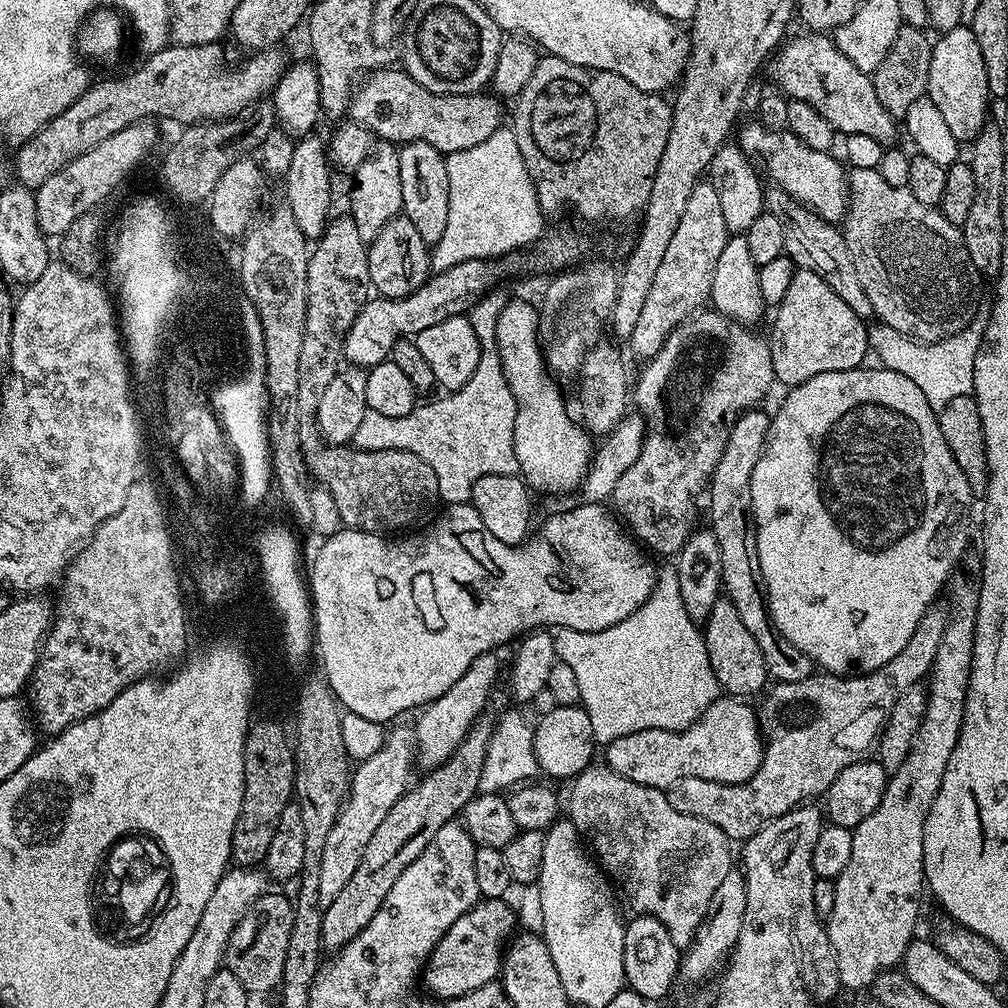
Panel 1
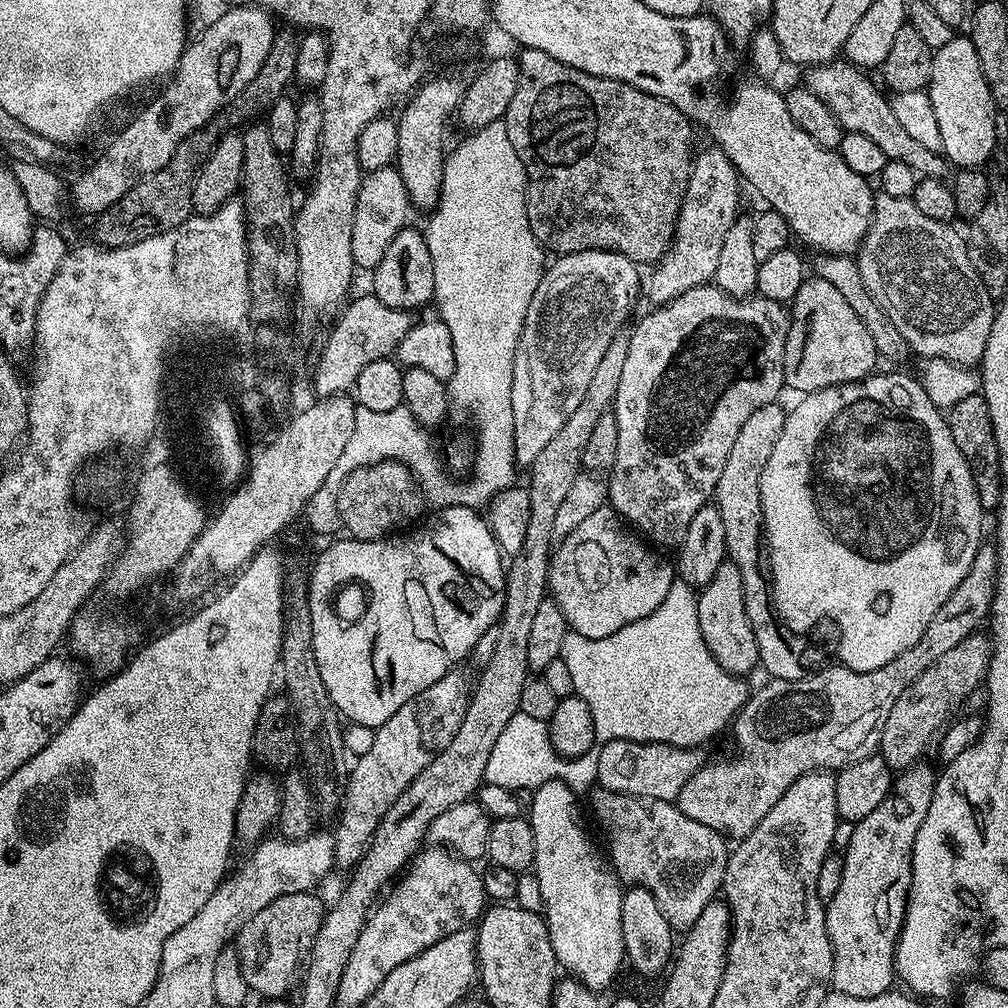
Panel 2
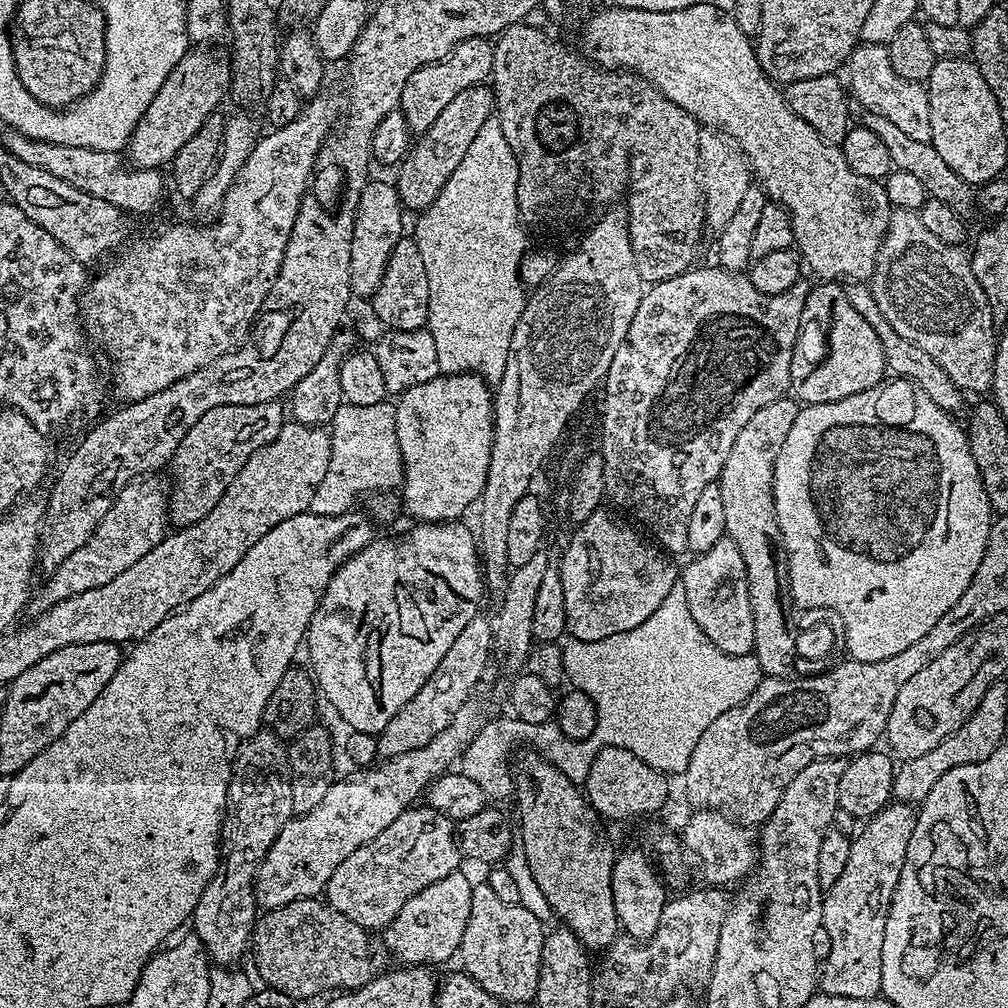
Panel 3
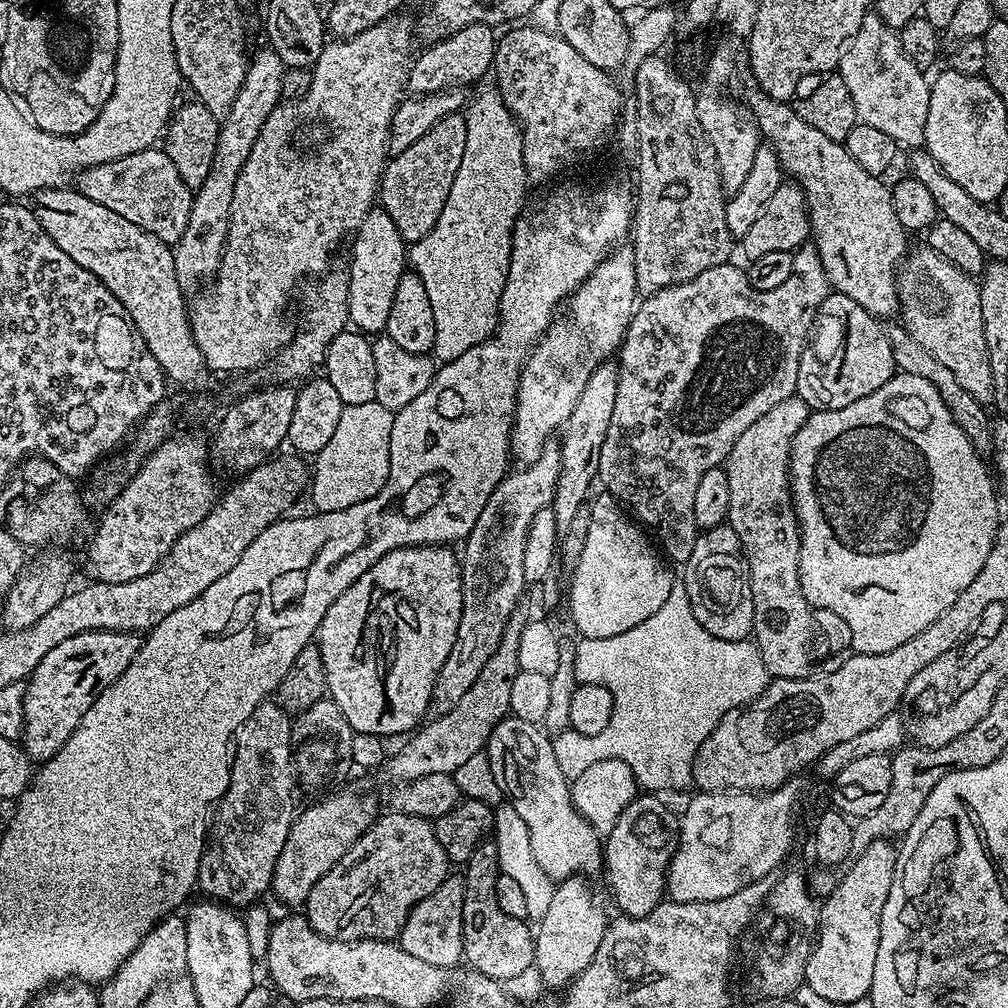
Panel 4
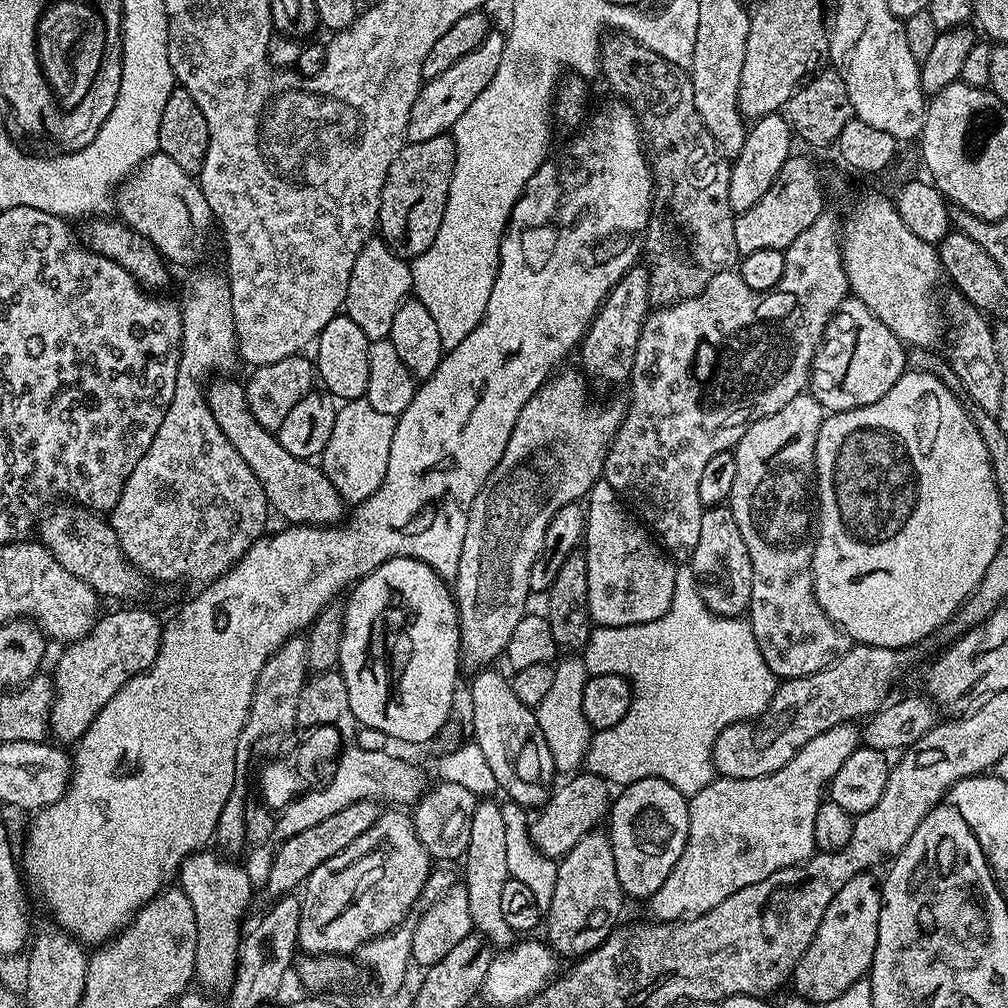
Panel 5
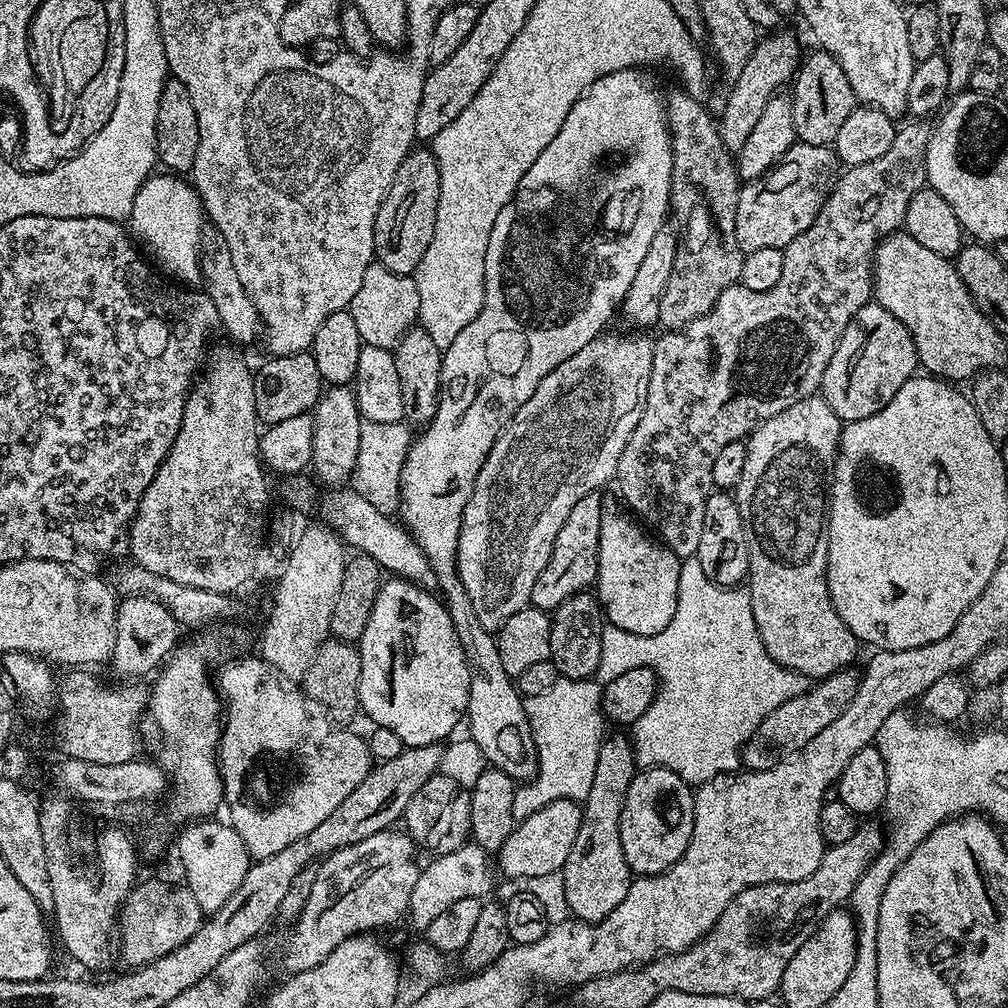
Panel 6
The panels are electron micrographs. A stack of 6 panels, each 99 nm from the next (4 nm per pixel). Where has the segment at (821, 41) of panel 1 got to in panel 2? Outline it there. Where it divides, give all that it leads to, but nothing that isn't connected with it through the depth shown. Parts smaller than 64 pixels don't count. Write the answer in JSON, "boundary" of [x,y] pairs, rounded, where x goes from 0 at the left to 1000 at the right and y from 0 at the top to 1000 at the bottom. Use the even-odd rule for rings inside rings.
{"boundary":[[[830,58],[820,60],[817,63],[807,63],[799,71],[802,72],[796,79],[797,86],[812,93],[812,97],[815,97],[819,105],[823,105],[823,113],[831,117],[838,131],[859,133],[859,137],[864,137],[875,148],[875,153],[879,153],[881,159],[899,161],[899,165],[903,165],[903,169],[907,169],[913,175],[937,177],[941,174],[942,164],[939,158],[934,152],[923,149],[909,138],[903,137],[902,131],[894,125],[887,113],[884,98],[878,94],[868,78],[861,79],[862,72],[858,68],[842,63],[840,59]]]}

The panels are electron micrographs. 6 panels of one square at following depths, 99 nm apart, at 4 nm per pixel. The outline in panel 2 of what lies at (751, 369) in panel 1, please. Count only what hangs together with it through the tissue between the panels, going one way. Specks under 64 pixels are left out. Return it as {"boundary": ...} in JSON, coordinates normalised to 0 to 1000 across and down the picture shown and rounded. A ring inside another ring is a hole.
{"boundary":[[[706,280],[681,288],[673,296],[646,308],[648,310],[641,311],[632,319],[631,326],[626,326],[621,360],[617,362],[617,371],[613,374],[613,387],[607,397],[605,410],[612,419],[613,442],[609,458],[601,472],[601,492],[606,503],[611,505],[611,511],[622,517],[632,529],[638,530],[648,541],[660,540],[661,543],[670,545],[681,534],[685,514],[688,514],[688,510],[692,510],[692,506],[696,506],[696,502],[707,495],[712,474],[716,474],[716,462],[720,462],[720,454],[732,436],[732,430],[736,428],[740,415],[744,415],[744,411],[748,411],[748,407],[756,403],[771,400],[775,396],[774,388],[779,388],[778,356],[784,310],[779,303],[761,298],[759,294],[753,292],[741,296],[725,294]]]}

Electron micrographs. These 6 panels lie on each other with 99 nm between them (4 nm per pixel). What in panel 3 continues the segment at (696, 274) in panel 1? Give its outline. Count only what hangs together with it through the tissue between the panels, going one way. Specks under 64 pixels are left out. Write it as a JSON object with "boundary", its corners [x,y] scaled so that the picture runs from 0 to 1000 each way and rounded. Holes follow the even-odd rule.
{"boundary":[[[695,126],[692,157],[694,185],[698,188],[698,221],[703,231],[713,232],[724,221],[724,216],[736,201],[740,188],[748,186],[748,172],[730,140],[708,127]]]}

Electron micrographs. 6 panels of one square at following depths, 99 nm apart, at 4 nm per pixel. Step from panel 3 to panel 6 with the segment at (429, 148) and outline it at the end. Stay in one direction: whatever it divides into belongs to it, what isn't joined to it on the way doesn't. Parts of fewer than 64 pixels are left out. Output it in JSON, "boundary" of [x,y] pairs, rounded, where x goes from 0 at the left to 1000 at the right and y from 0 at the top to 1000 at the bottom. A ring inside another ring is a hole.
{"boundary":[[[417,145],[405,152],[395,165],[395,173],[391,173],[391,181],[387,181],[387,188],[383,196],[379,196],[379,204],[371,220],[371,254],[383,268],[391,268],[391,272],[409,274],[415,260],[419,260],[419,252],[423,252],[423,244],[427,244],[427,236],[431,236],[431,220],[435,220],[435,196],[437,195],[437,174],[433,154],[424,146]]]}

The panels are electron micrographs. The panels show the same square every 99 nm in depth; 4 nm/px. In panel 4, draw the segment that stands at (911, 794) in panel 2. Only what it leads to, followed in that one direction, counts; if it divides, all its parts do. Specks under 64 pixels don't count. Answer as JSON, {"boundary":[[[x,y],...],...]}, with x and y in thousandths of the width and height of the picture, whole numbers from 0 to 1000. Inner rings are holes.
{"boundary":[[[880,832],[869,833],[864,839],[856,842],[836,862],[837,869],[835,865],[827,883],[823,888],[816,890],[812,901],[812,935],[805,938],[802,952],[798,956],[798,976],[804,982],[808,982],[812,990],[819,990],[819,994],[827,994],[830,998],[856,992],[865,982],[867,954],[871,950],[875,899],[879,899],[879,887],[883,887],[883,875],[887,875],[891,848],[890,842],[886,838],[884,841],[881,837],[884,836]]]}

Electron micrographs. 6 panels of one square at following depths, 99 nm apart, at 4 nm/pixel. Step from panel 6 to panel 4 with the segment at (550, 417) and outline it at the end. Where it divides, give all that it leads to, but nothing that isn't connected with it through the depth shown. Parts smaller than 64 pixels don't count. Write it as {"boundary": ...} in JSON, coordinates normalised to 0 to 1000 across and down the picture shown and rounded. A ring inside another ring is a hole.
{"boundary":[[[552,442],[541,443],[535,454],[528,459],[521,459],[505,467],[500,477],[486,490],[482,502],[478,502],[478,510],[474,510],[474,518],[470,518],[470,526],[466,526],[458,544],[458,570],[460,573],[460,600],[458,613],[454,617],[454,629],[450,633],[450,641],[438,657],[438,665],[433,670],[433,680],[429,686],[430,707],[444,706],[448,699],[470,681],[474,669],[478,669],[478,661],[486,657],[486,649],[494,645],[494,637],[498,637],[498,625],[502,625],[502,617],[513,606],[516,589],[522,584],[522,576],[518,569],[518,553],[522,546],[522,530],[526,526],[526,518],[530,518],[530,510],[534,506],[545,503],[551,490],[556,464],[556,445]]]}

